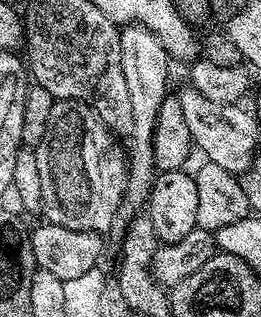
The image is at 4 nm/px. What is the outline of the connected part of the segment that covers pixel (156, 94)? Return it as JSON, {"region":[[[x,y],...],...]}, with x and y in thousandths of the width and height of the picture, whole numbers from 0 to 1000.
{"region":[[[490,76],[464,91],[460,136],[467,139],[467,227],[483,237],[483,278],[498,287],[498,331],[513,353],[513,404],[498,426],[506,454],[483,467],[490,514],[490,565],[475,596],[475,634],[498,653],[548,653],[567,634],[567,612],[605,546],[590,505],[590,416],[605,353],[628,312],[648,306],[644,205],[651,186],[636,151],[556,82]]]}

